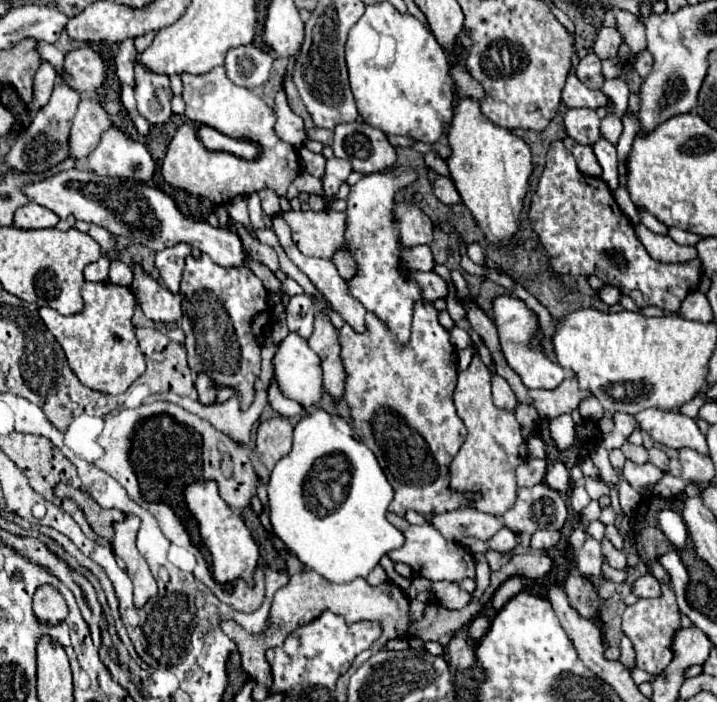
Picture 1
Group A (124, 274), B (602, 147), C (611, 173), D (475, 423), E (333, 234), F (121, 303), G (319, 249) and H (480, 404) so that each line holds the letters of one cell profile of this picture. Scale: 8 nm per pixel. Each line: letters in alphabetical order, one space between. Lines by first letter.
A
B C
D H
E G
F

